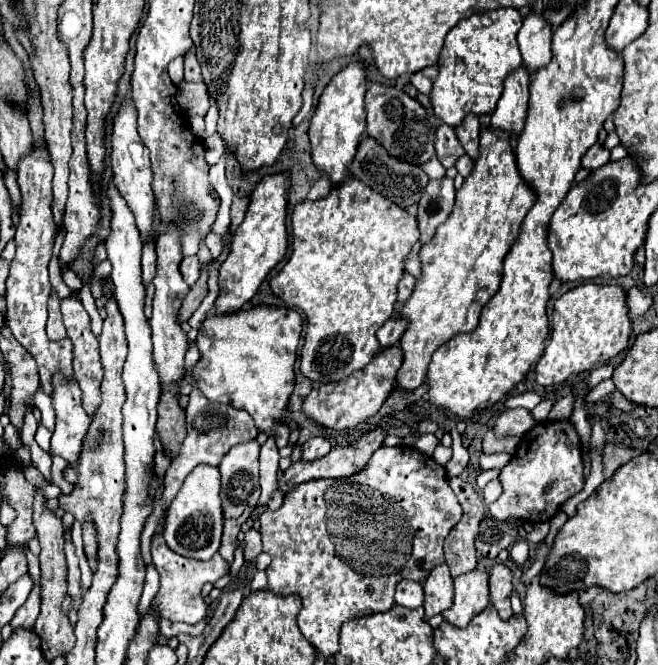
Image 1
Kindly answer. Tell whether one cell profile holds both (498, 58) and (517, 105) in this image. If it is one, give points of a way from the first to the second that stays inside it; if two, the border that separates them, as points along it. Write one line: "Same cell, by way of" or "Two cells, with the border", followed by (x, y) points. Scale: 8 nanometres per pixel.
Two cells, with the border (492, 114), (503, 94), (505, 79), (522, 66)

